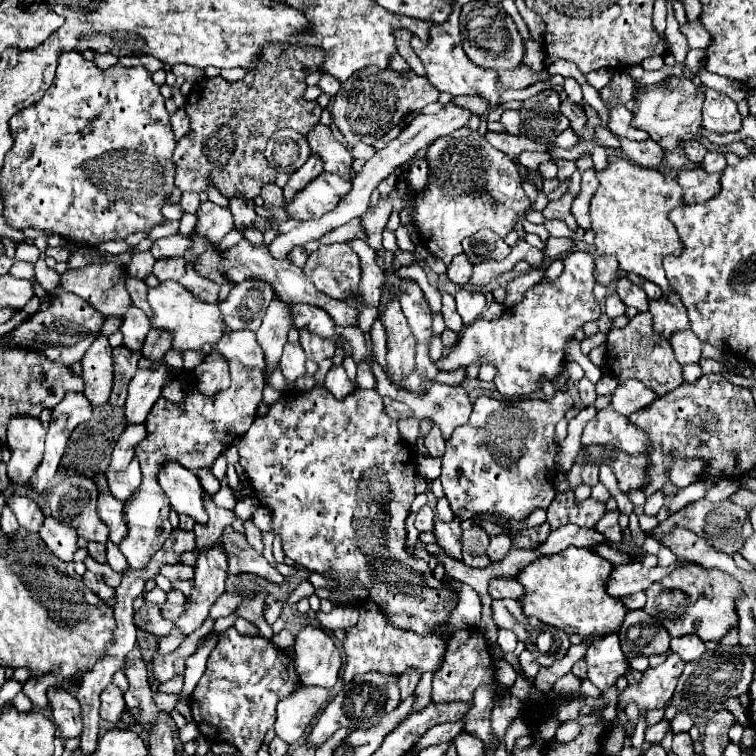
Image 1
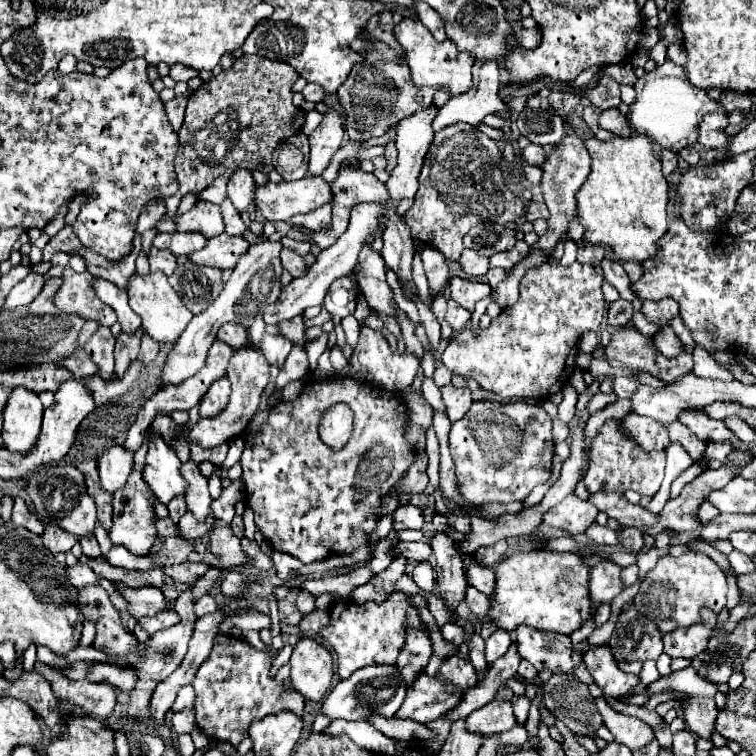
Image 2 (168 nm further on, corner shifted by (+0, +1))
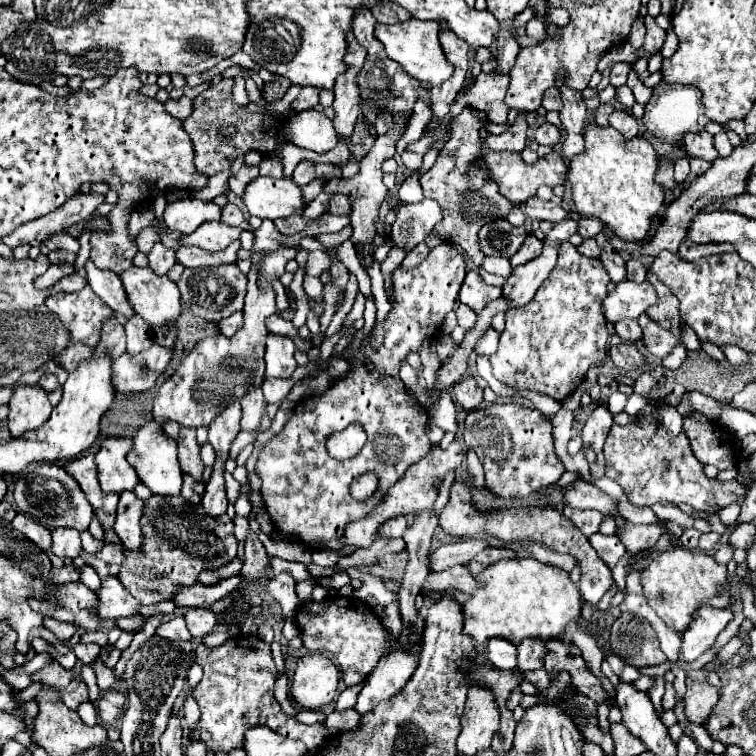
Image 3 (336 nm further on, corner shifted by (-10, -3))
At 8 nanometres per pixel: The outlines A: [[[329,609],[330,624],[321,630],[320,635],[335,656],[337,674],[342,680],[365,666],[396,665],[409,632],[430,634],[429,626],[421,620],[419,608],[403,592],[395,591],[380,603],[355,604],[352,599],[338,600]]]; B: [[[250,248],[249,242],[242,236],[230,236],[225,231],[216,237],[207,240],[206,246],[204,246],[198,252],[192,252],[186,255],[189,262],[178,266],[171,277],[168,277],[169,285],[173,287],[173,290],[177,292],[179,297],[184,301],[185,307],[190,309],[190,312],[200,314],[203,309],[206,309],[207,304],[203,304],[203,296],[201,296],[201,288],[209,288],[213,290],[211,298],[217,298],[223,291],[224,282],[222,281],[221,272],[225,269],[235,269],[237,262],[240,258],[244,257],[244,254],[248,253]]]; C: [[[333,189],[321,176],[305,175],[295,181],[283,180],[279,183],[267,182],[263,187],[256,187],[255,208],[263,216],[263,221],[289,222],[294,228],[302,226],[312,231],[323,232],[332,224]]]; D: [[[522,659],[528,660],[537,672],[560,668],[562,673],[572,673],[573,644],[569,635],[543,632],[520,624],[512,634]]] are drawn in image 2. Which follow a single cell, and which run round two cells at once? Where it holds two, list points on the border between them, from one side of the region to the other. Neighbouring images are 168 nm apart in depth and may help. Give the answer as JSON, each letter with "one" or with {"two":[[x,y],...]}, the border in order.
{"A":"one","B":{"two":[[189,261],[206,265],[222,270]]},"C":{"two":[[331,204],[325,203],[311,211],[297,213],[287,221]]},"D":"one"}

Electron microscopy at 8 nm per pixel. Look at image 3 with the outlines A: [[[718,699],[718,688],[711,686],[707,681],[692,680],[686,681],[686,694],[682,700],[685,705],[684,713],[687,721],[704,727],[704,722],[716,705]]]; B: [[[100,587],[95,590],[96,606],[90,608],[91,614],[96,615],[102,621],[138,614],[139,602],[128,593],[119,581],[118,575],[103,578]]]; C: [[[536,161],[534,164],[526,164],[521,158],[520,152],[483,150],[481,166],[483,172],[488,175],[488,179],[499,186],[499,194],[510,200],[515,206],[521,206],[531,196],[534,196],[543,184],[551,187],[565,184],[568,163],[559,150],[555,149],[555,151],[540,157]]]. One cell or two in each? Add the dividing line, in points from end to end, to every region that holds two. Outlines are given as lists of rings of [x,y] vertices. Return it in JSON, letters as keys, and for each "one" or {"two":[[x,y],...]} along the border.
{"A":"one","B":"one","C":"one"}

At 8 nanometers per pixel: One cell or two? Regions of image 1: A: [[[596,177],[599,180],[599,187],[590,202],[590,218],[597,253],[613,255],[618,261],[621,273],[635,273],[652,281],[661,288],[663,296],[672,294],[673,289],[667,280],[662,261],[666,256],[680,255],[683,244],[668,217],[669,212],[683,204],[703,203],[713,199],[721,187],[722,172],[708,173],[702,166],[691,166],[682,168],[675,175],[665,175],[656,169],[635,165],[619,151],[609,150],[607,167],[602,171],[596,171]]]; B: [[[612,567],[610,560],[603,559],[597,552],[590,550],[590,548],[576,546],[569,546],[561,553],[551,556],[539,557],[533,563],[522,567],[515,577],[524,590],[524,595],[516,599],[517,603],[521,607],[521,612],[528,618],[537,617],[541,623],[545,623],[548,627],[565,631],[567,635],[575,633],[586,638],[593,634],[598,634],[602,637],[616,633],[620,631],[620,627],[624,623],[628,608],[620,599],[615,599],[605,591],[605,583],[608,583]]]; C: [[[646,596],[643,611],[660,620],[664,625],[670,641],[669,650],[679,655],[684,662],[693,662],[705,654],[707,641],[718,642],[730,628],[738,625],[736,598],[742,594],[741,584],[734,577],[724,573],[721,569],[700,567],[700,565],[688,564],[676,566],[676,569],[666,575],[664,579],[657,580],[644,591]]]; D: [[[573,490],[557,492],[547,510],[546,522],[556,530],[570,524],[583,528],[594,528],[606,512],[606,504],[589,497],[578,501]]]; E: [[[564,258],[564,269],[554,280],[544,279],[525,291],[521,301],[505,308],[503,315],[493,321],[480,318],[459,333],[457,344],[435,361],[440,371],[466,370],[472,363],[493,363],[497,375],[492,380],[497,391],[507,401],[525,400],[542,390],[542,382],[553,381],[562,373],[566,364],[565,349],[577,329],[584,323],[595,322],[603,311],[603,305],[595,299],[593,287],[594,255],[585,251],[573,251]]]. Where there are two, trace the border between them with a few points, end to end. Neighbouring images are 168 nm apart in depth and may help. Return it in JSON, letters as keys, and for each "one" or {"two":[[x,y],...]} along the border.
{"A":{"two":[[675,175],[681,190],[681,199],[684,203]]},"B":"one","C":{"two":[[672,638],[683,634],[695,633],[704,643]]},"D":"one","E":"one"}

